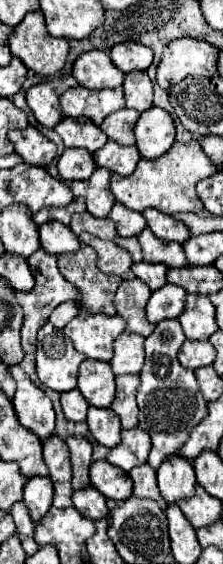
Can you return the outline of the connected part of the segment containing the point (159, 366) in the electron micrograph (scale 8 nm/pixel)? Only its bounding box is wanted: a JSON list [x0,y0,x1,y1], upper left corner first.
[137,319,207,469]

